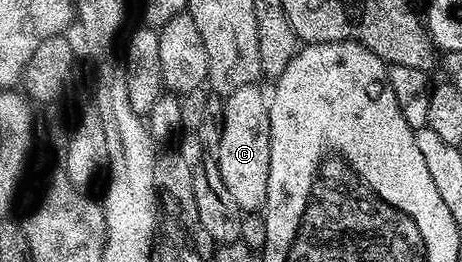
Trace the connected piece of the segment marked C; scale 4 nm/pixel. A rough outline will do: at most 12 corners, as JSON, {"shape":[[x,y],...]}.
{"shape":[[258,86],[225,97],[216,159],[230,203],[265,209],[270,114]]}

